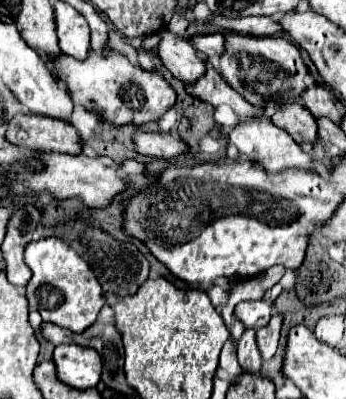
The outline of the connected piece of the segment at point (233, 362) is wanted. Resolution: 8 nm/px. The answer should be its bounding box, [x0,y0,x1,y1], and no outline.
[219,339,244,380]

